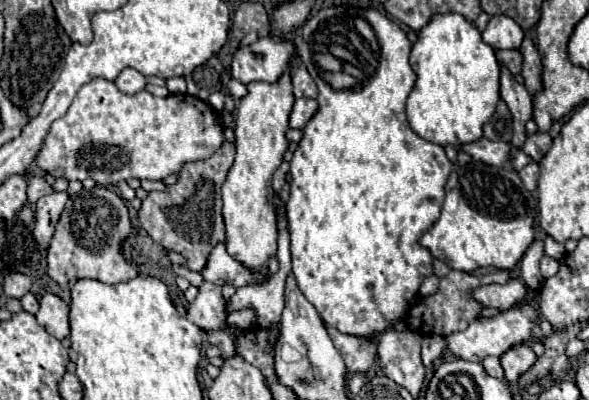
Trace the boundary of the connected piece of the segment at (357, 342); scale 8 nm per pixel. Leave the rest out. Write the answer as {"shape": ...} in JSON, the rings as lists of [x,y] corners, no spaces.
{"shape":[[[325,325],[331,341],[335,343],[337,351],[341,353],[347,373],[367,373],[369,367],[375,363],[377,355],[377,339],[367,337],[355,337],[347,333],[339,333],[335,327]]]}

